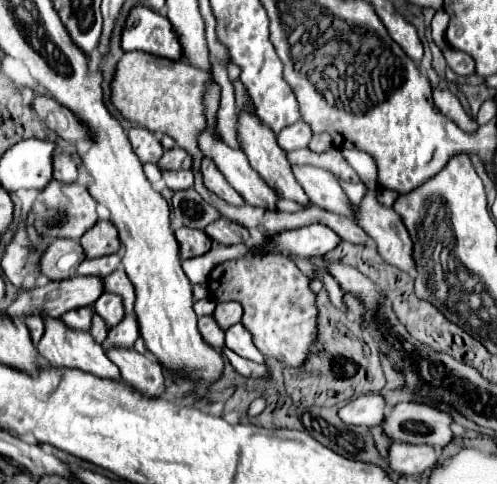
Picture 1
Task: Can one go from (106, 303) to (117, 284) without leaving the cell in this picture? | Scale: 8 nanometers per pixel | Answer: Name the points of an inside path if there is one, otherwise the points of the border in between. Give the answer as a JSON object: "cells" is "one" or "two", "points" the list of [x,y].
{"cells":"two","points":[[103,293],[117,294],[117,296],[120,296],[123,301],[124,313],[126,313],[126,315]]}

